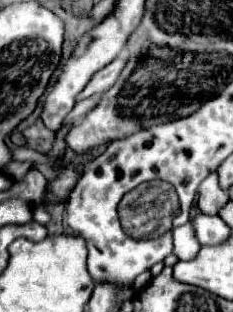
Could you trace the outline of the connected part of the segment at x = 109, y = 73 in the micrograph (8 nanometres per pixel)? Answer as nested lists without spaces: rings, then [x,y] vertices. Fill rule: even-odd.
[[[114,60],[114,62],[110,62],[108,66],[104,66],[102,70],[98,70],[94,76],[92,76],[92,80],[86,84],[86,88],[80,92],[80,96],[76,96],[76,100],[80,102],[80,100],[86,100],[86,98],[90,98],[90,96],[94,96],[94,94],[104,94],[104,92],[108,92],[108,88],[112,88],[112,84],[116,82],[116,78],[118,78],[118,74],[120,74],[120,70],[124,68],[124,64],[126,64],[126,60]]]

